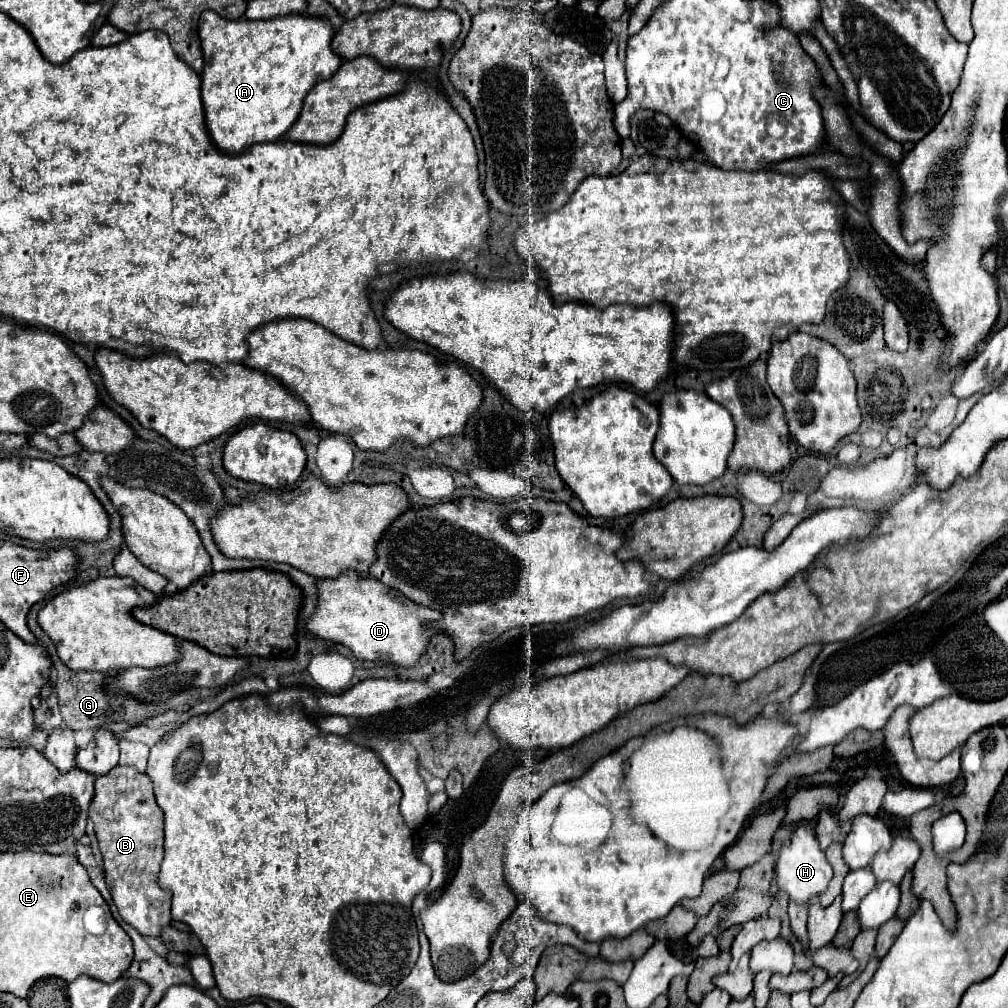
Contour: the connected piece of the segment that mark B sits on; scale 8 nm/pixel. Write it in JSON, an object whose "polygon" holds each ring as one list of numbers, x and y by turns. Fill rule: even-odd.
{"polygon":[[114,767,108,775,96,781,96,795,90,805,90,819,94,821,94,831,104,857,106,885,112,893,120,917,142,935,160,937,162,927,170,923,170,895,156,885,156,875,164,857,164,813,154,799,150,779,144,773,138,773,134,767]]}

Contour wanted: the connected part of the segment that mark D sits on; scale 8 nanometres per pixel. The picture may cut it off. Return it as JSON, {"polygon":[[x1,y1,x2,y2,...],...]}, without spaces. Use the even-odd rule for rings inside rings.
{"polygon":[[346,571,336,579,320,581,320,601,316,615,308,621,308,631,320,639,346,645,356,659,386,661,398,667,412,667,430,645,428,619,440,619,442,613,406,599,378,579,360,579]]}

